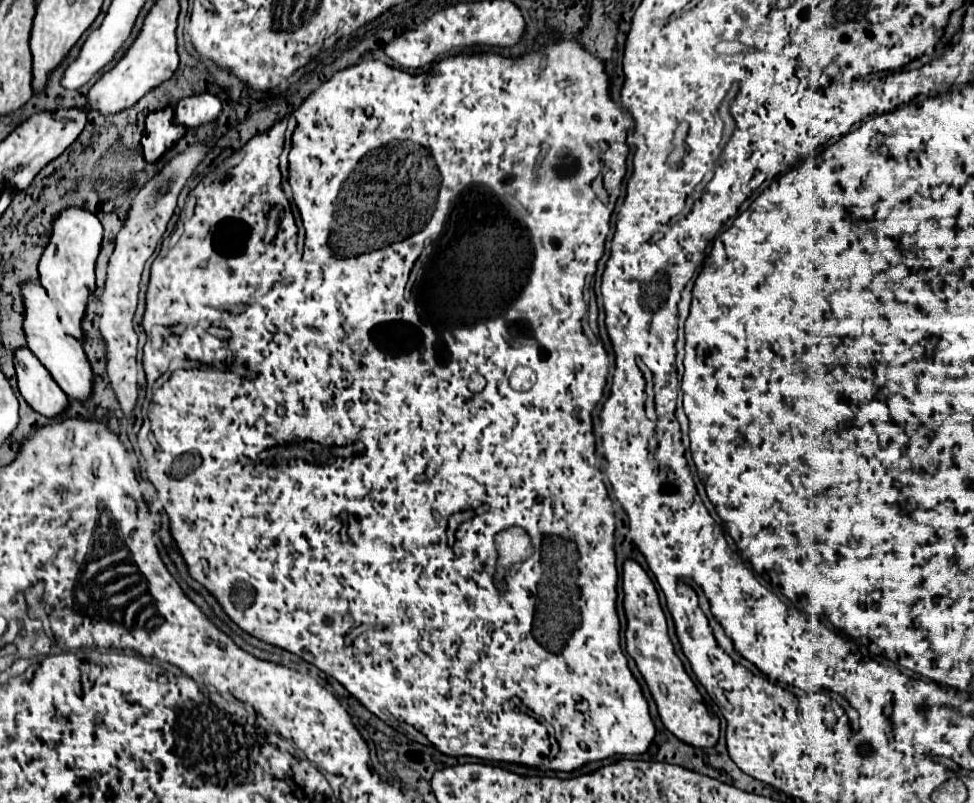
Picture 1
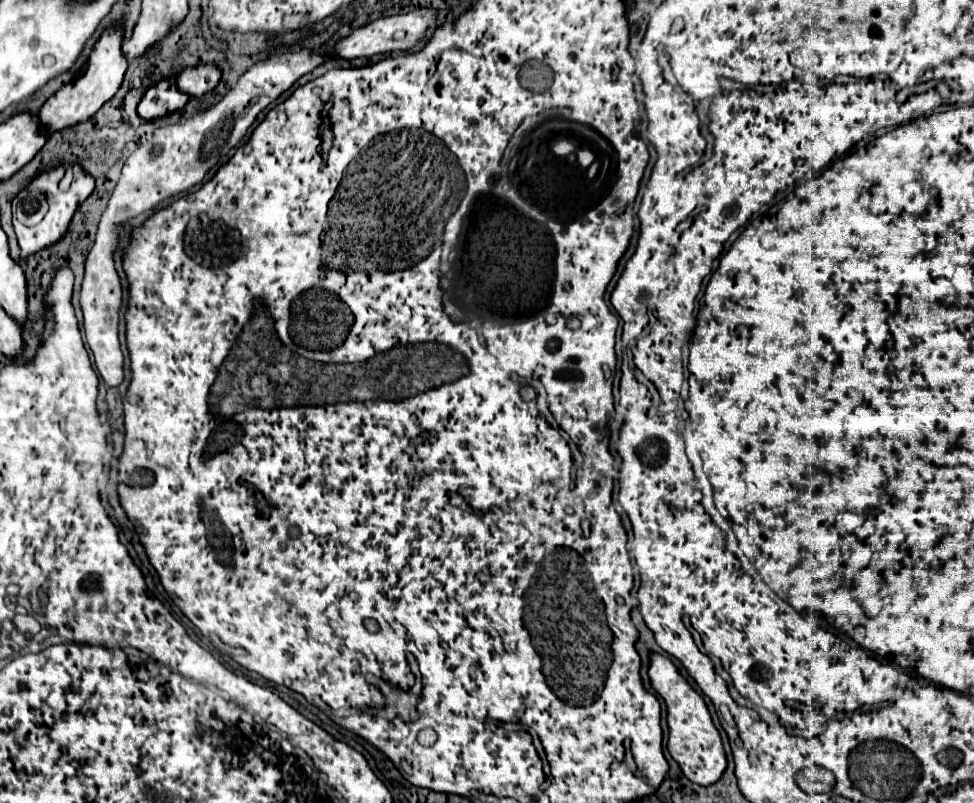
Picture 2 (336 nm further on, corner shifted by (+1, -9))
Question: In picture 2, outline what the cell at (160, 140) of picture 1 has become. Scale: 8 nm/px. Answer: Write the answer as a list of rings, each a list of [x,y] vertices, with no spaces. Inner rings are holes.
[[[165,79],[147,89],[147,93],[143,95],[143,99],[137,107],[137,113],[141,119],[153,121],[153,119],[165,117],[169,113],[181,111],[187,105],[187,101],[189,101],[189,97],[177,89],[175,79]]]

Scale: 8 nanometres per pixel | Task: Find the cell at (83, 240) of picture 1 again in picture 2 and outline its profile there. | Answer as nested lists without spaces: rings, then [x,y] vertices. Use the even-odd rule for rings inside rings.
[[[61,165],[61,167],[55,167],[55,169],[51,169],[51,171],[45,171],[45,173],[41,173],[41,175],[29,185],[31,189],[43,191],[43,193],[47,195],[47,203],[49,203],[49,211],[47,211],[47,215],[43,217],[43,221],[41,221],[39,225],[27,227],[27,225],[23,225],[19,219],[13,217],[13,225],[15,225],[15,231],[17,231],[17,239],[19,239],[19,247],[21,247],[21,257],[23,257],[23,259],[29,259],[29,257],[35,255],[37,251],[43,251],[45,247],[51,247],[53,243],[59,243],[61,237],[65,237],[65,233],[69,231],[69,225],[71,225],[71,221],[73,221],[75,211],[79,209],[79,205],[81,205],[81,203],[93,193],[93,189],[95,189],[95,179],[93,179],[89,173],[85,173],[79,165],[73,165],[73,183],[71,183],[71,189],[69,189],[67,193],[61,193],[57,185],[59,185],[59,181],[63,179],[65,169],[67,169],[67,167]]]

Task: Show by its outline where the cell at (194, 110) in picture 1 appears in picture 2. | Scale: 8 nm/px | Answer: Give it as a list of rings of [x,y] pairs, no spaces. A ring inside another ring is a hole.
[[[197,65],[187,67],[177,77],[177,87],[189,97],[201,97],[217,87],[221,81],[221,71],[215,65]]]

